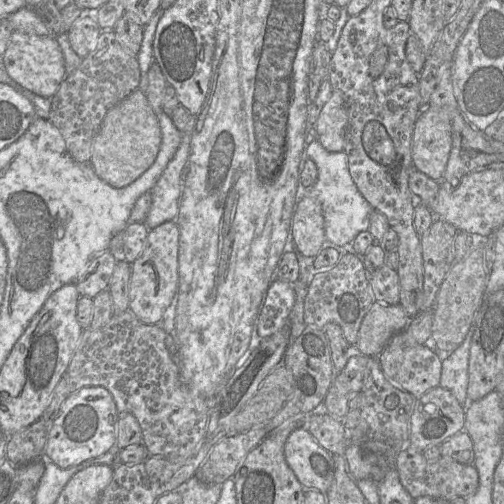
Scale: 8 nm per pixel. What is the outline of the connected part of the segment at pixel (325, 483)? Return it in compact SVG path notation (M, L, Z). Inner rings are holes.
M305 427L295 428L284 446L284 457L305 489L326 492L333 482L333 454L321 447Z

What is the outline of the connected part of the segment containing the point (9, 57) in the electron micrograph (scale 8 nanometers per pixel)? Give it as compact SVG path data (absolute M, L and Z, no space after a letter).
M14 31L2 58L8 75L20 88L44 98L51 99L67 76L62 51L53 35L28 35Z

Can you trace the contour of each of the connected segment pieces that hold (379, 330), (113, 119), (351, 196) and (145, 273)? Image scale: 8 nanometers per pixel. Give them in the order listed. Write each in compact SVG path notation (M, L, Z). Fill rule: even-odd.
M374 301L361 322L355 350L368 357L378 357L390 338L395 333L403 331L410 319L399 303L391 305Z
M136 89L107 112L93 142L90 165L96 175L108 185L124 188L154 163L161 140L158 117L145 93Z
M316 138L305 147L305 156L313 160L318 169L316 182L310 187L299 183L300 196L316 198L322 206L325 221L325 237L328 245L349 249L354 238L362 231L369 229L369 216L372 206L359 192L348 168L348 156L345 151L329 152Z
M167 221L149 229L145 248L131 263L129 311L147 325L159 324L174 299L179 282L179 228L175 221Z

